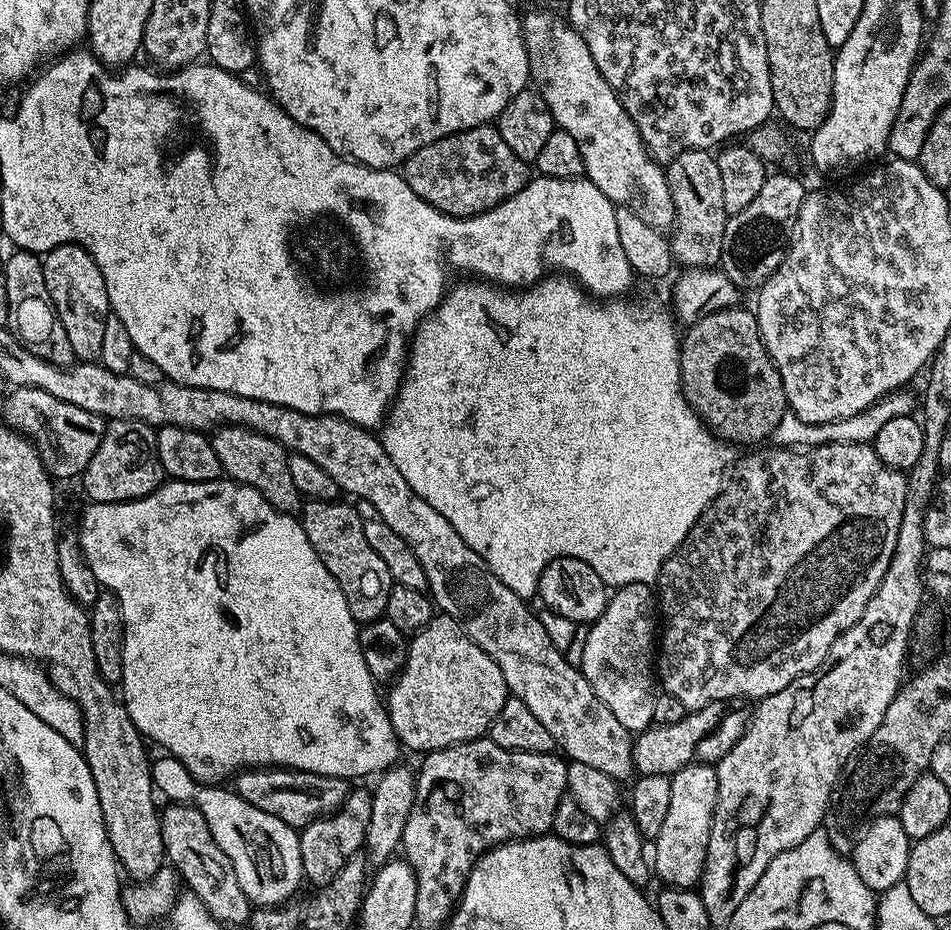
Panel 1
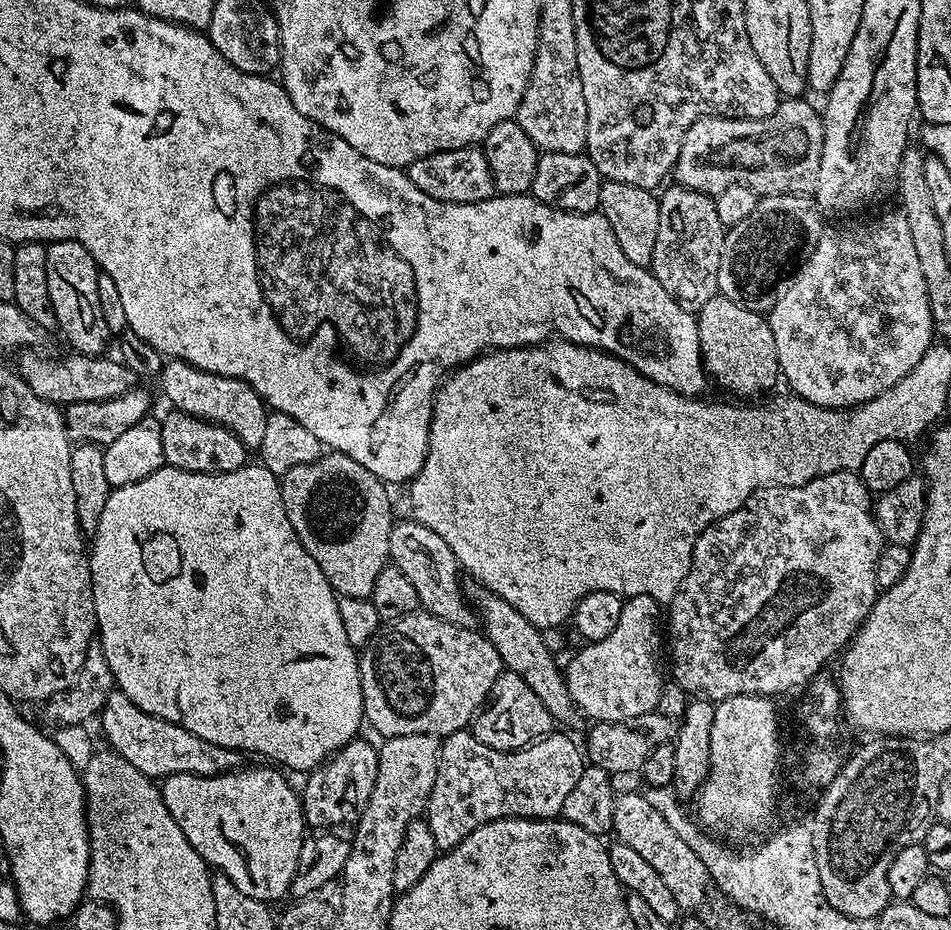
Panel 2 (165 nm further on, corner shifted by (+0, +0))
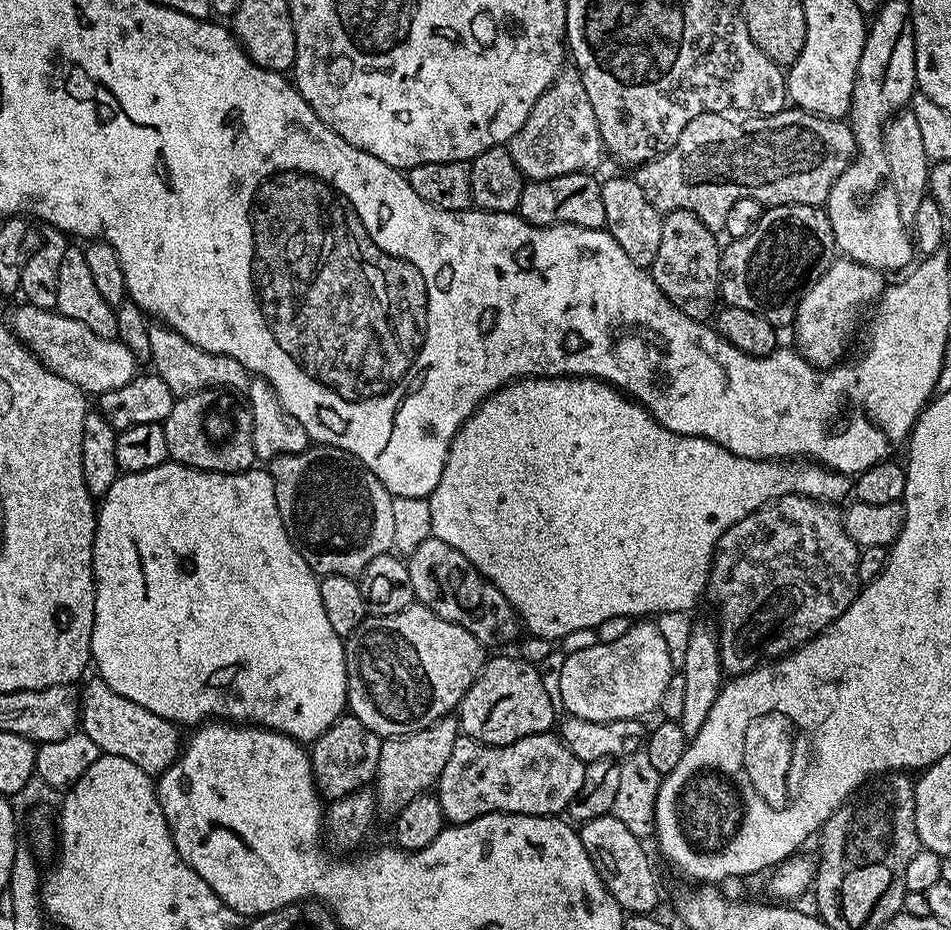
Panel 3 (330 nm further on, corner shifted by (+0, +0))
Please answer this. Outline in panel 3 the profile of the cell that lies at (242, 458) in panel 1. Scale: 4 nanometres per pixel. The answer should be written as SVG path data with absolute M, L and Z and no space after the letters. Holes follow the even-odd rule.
M167 326L149 327L150 350L152 358L151 367L154 366L155 375L160 376L170 386L172 395L179 398L188 396L191 392L198 392L205 388L217 388L220 390L247 389L250 374L232 356L219 356L213 352L202 350L199 345L187 340L182 334L172 331Z

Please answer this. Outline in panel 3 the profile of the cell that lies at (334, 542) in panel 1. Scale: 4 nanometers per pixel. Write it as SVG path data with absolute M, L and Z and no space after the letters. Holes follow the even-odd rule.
M309 446L304 452L295 452L294 454L286 454L278 456L274 461L275 467L280 467L280 473L275 473L276 481L276 497L278 498L278 510L282 514L282 522L286 526L288 536L296 543L296 548L302 554L302 558L306 558L306 562L311 566L312 571L317 577L323 578L326 576L351 576L359 577L363 572L364 567L370 562L374 562L374 558L383 556L393 551L392 543L394 542L394 499L392 493L386 490L386 486L382 486L382 482L378 482L371 470L365 468L359 460L349 456L340 448L329 448L327 446Z

